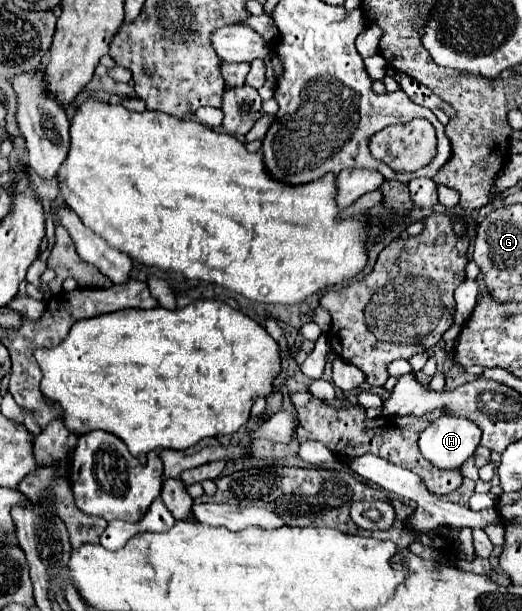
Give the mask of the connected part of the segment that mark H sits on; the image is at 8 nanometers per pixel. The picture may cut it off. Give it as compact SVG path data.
M445 413L431 421L419 437L419 449L439 469L459 469L479 445L479 427L463 417Z

